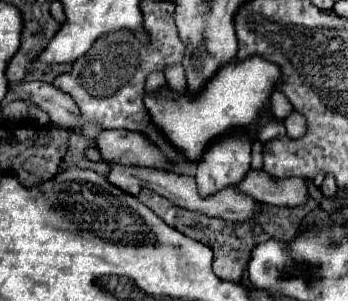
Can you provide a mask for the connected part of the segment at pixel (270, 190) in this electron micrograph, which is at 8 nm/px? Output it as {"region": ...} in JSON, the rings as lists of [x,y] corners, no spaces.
{"region":[[[249,169],[249,173],[235,185],[237,191],[251,195],[257,201],[273,205],[301,205],[307,199],[307,185],[301,177],[277,179],[265,171]]]}

